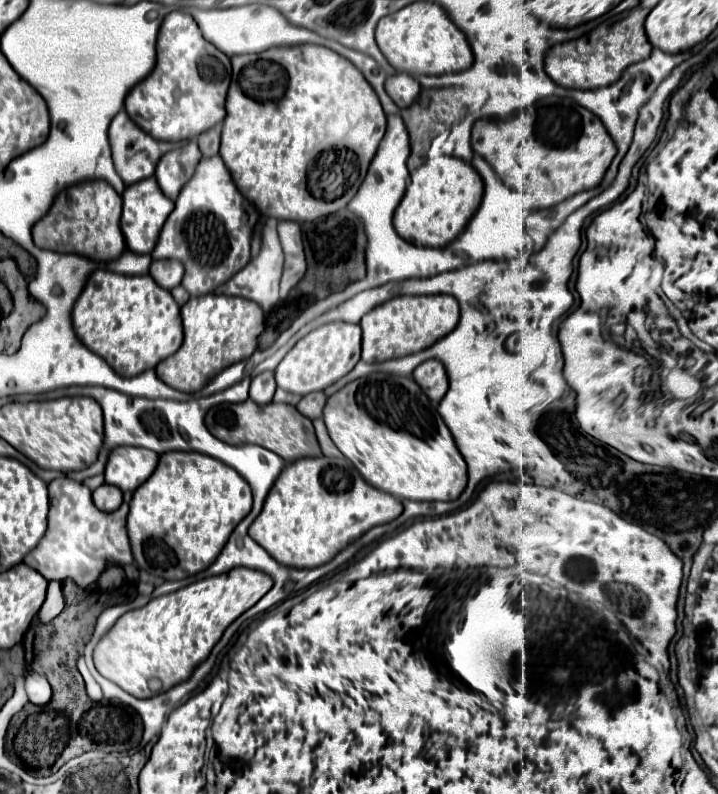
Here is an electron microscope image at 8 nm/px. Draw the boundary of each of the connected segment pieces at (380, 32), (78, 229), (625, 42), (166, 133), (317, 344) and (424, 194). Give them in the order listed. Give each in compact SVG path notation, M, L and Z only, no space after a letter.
M428 1L410 3L400 11L382 17L376 27L376 43L382 55L398 73L410 73L412 77L464 71L474 61L474 55L462 31L454 27L442 7Z
M84 181L64 189L46 217L42 217L34 229L32 237L40 249L50 249L56 253L76 253L92 261L114 261L126 251L124 235L120 231L120 211L122 199L106 181Z
M636 7L628 11L626 17L622 19L616 19L612 23L610 21L600 23L592 33L580 39L554 45L544 59L548 77L556 85L566 89L598 89L598 87L612 85L628 65L646 59L652 51L652 45L648 43L648 37L644 33L646 15L648 11L644 11L642 7Z
M172 11L166 15L158 33L156 51L158 59L154 71L126 97L126 111L130 119L158 141L194 139L220 123L226 115L224 101L230 85L228 79L232 77L230 59L222 51L220 55L204 55L206 39L202 37L196 21L186 11Z
M328 323L306 337L302 337L276 367L276 383L280 389L308 395L312 391L324 391L328 385L342 379L361 357L362 330L360 323Z
M448 155L428 159L412 173L410 187L394 213L396 233L414 245L446 247L464 231L466 223L476 213L482 199L482 187L482 177L470 163Z

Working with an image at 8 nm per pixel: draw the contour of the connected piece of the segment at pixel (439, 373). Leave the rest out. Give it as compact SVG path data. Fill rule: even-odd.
M436 359L420 363L414 369L412 377L422 387L422 391L426 391L428 399L434 401L434 403L438 403L448 391L448 377L446 377L444 365L440 361L436 361Z

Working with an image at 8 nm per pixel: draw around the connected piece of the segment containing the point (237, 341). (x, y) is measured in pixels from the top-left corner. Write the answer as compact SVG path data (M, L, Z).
M226 295L190 297L188 303L182 307L182 319L184 319L184 343L174 355L158 363L156 375L166 385L184 393L200 391L222 369L242 359L248 359L258 347L258 335L264 331L264 313L260 305L242 297L226 297Z

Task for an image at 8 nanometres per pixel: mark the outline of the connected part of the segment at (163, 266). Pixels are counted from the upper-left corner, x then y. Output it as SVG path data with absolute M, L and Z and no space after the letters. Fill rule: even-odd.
M160 259L160 261L152 261L150 265L150 277L162 289L168 289L168 291L180 285L182 275L184 275L184 267L176 259Z

